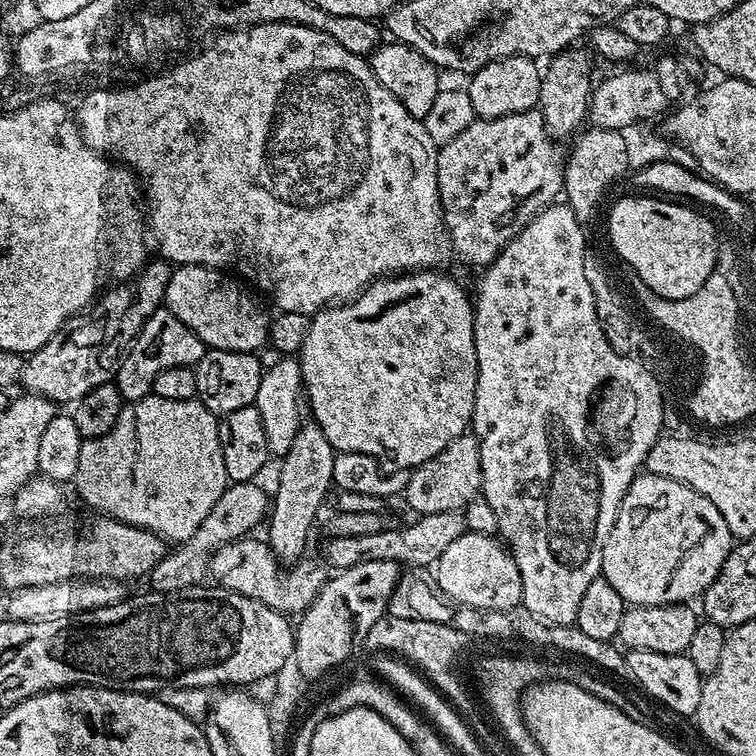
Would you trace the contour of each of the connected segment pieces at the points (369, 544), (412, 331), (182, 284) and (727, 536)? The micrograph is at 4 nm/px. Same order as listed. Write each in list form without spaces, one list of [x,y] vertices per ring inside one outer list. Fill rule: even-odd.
[[[442,510],[442,514],[426,514],[416,518],[413,524],[404,524],[401,528],[385,528],[378,534],[366,534],[365,536],[332,536],[328,544],[327,563],[333,569],[341,570],[354,566],[356,563],[371,562],[371,561],[387,561],[394,562],[401,566],[407,566],[412,570],[424,570],[420,568],[431,569],[438,558],[442,558],[442,553],[449,548],[454,541],[465,531],[464,513],[463,511],[455,512],[454,510]]]
[[[417,270],[405,272],[394,276],[385,276],[369,284],[358,296],[352,297],[347,302],[341,302],[335,306],[320,309],[308,321],[306,330],[306,342],[302,342],[298,353],[298,361],[301,368],[303,380],[303,395],[306,397],[306,404],[312,407],[311,419],[326,434],[330,446],[337,452],[357,452],[367,456],[375,456],[392,460],[395,467],[414,469],[422,462],[434,458],[454,438],[465,435],[469,431],[474,414],[474,394],[478,382],[478,354],[474,350],[474,322],[472,313],[474,311],[473,301],[460,289],[456,280],[443,276],[437,270]]]
[[[202,264],[179,265],[178,267],[175,267],[173,269],[170,282],[167,283],[166,294],[164,295],[165,307],[167,307],[174,314],[174,316],[178,318],[180,322],[182,322],[186,326],[190,326],[190,328],[194,330],[196,334],[198,334],[200,340],[203,341],[205,347],[230,350],[231,352],[238,353],[257,353],[258,351],[261,351],[260,348],[262,346],[265,347],[267,345],[271,317],[269,316],[269,313],[266,314],[264,312],[261,312],[257,304],[242,290],[241,286],[236,284],[238,282],[233,277],[230,277],[230,279],[227,276],[229,276],[227,273],[220,271],[219,269],[208,268]]]
[[[637,475],[626,490],[616,515],[616,524],[602,546],[602,578],[622,594],[629,605],[683,604],[703,597],[704,591],[714,582],[734,547],[734,537],[726,526],[726,518],[718,514],[718,506],[690,486],[677,480]]]

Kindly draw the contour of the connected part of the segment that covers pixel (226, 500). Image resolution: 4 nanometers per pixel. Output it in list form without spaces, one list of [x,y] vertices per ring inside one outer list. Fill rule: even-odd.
[[[232,482],[224,489],[222,498],[218,498],[218,502],[214,502],[214,510],[210,510],[210,514],[206,514],[206,518],[202,518],[202,526],[194,533],[189,540],[183,541],[179,546],[169,551],[164,557],[153,566],[152,571],[148,573],[146,580],[150,582],[151,591],[154,592],[181,592],[187,588],[194,588],[205,583],[205,578],[209,575],[209,564],[211,556],[216,552],[224,550],[228,543],[234,543],[235,540],[241,540],[249,534],[255,533],[255,528],[265,523],[266,517],[270,512],[270,496],[259,488],[256,482]]]

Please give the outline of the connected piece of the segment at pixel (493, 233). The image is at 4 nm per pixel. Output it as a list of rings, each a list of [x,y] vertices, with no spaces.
[[[539,110],[531,112],[523,112],[522,114],[506,114],[502,118],[490,118],[489,120],[476,119],[473,124],[466,126],[466,130],[462,130],[462,134],[458,134],[458,138],[454,138],[454,142],[446,142],[439,145],[436,154],[436,173],[438,174],[438,194],[440,195],[440,210],[442,213],[442,228],[446,233],[446,240],[452,243],[452,248],[465,260],[468,264],[473,264],[477,270],[483,270],[489,264],[494,262],[494,258],[498,258],[498,254],[510,243],[515,236],[532,221],[533,216],[537,212],[541,212],[553,203],[561,195],[564,187],[564,165],[565,157],[560,156],[560,152],[556,148],[557,145],[553,139],[548,136],[546,126],[543,122],[543,115]]]

